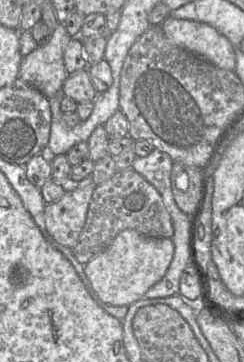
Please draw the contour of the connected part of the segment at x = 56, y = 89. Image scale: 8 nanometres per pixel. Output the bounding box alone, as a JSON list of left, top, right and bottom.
[19,23,71,98]

